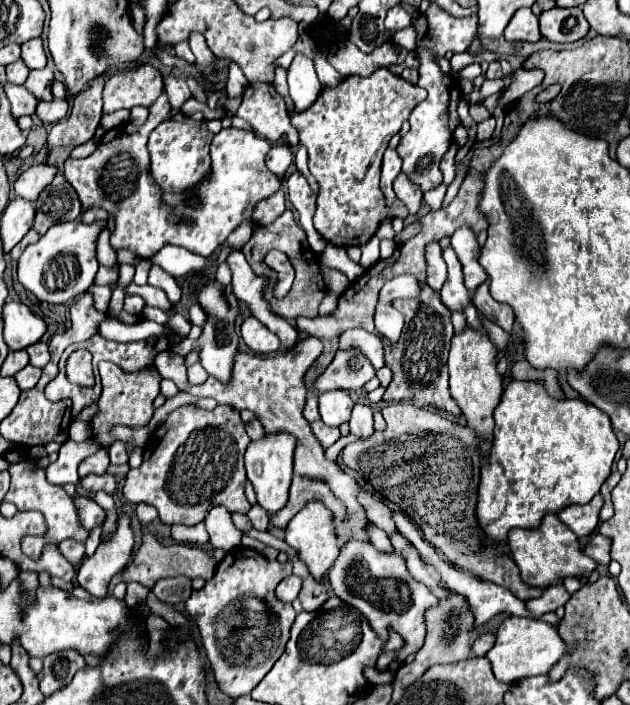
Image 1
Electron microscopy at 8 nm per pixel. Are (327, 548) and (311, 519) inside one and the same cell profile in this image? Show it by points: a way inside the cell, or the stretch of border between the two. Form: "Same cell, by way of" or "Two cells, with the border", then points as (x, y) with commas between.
Same cell, by way of (311, 537)

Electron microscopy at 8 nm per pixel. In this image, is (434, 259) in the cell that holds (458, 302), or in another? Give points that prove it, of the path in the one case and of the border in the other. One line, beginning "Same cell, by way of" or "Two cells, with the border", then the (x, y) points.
Two cells, with the border (440, 292), (447, 279), (447, 265), (443, 258), (443, 250)

